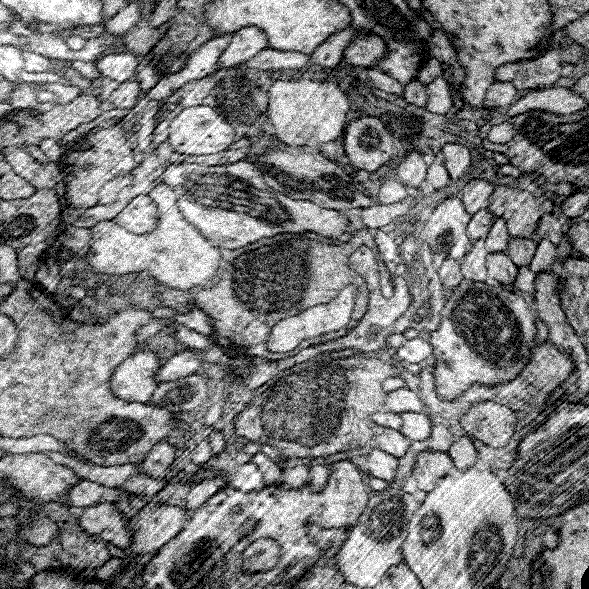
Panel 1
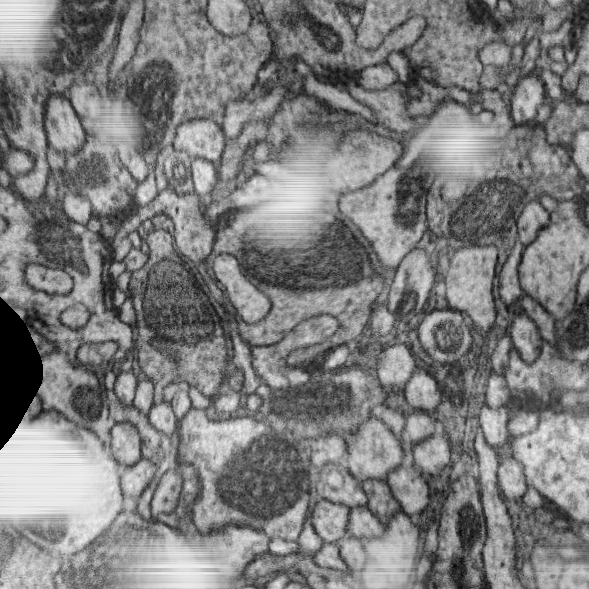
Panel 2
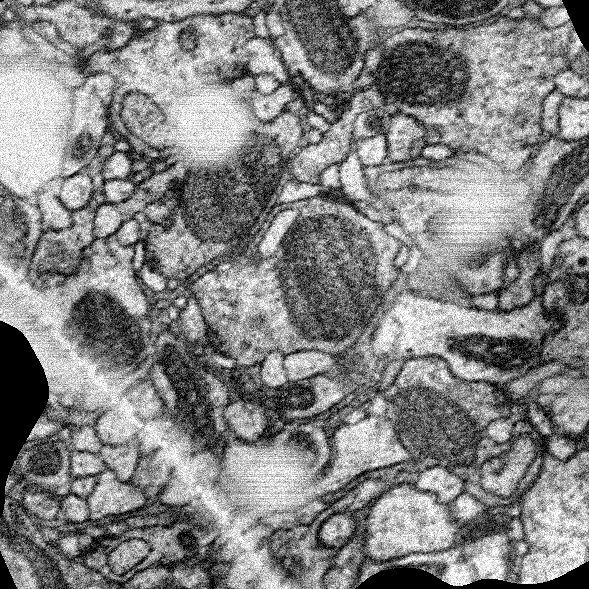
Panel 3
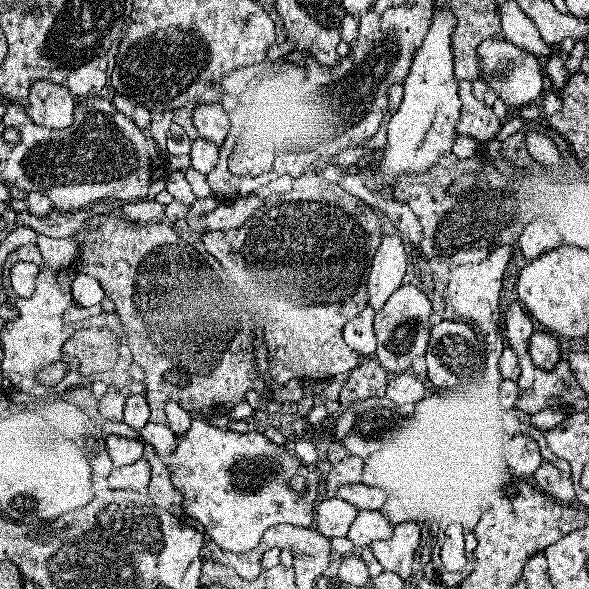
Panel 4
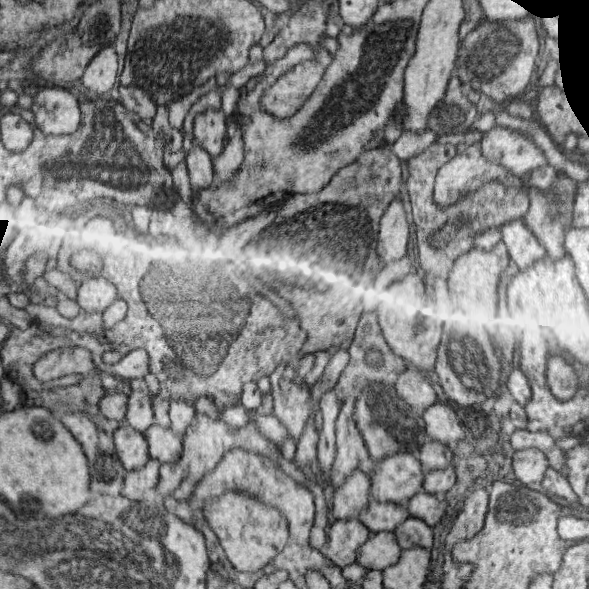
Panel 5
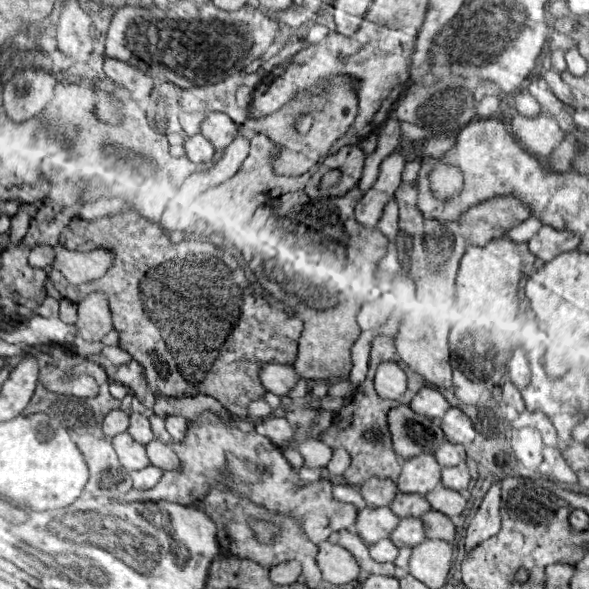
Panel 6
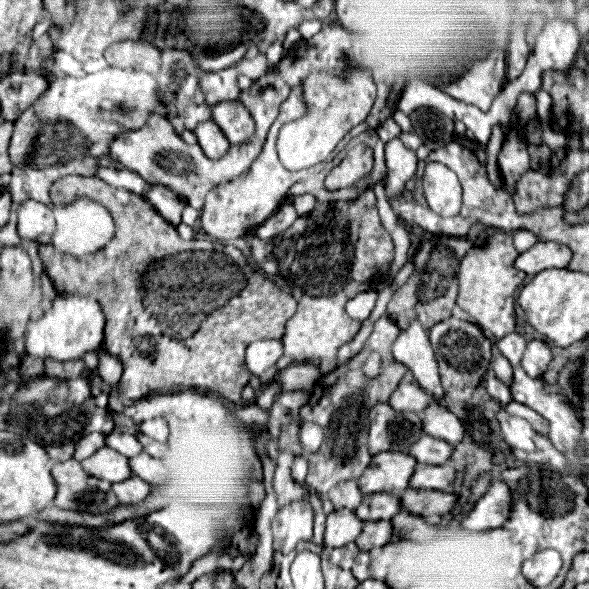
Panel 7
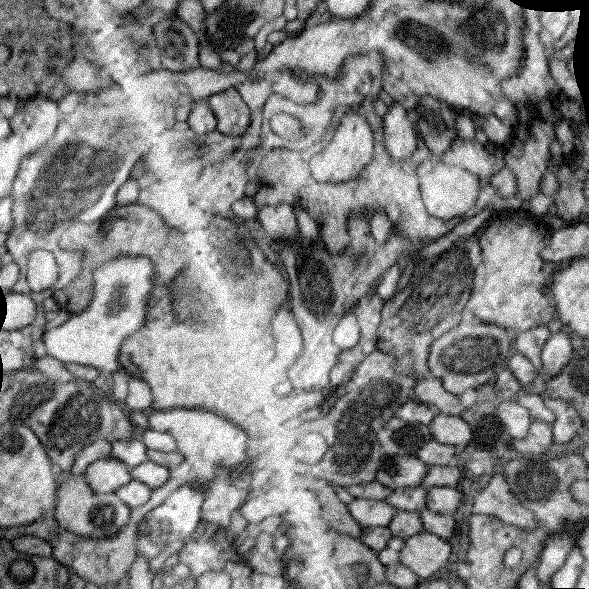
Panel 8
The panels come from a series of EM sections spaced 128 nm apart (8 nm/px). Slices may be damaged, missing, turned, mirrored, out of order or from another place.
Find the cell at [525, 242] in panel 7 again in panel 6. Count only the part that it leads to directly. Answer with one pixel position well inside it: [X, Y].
[521, 233]

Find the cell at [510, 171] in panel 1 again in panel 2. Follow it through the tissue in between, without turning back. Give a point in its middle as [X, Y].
[423, 568]

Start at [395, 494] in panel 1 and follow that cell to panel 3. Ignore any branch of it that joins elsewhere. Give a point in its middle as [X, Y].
[89, 123]

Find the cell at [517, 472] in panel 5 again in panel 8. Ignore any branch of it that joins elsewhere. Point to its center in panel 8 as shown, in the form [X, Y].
[516, 419]

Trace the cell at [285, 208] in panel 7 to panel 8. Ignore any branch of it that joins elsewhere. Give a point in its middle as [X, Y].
[281, 223]

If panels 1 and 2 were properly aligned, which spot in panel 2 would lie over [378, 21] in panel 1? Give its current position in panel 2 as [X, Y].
[552, 346]

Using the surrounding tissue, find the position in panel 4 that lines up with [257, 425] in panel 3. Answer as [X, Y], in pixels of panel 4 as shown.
[409, 378]

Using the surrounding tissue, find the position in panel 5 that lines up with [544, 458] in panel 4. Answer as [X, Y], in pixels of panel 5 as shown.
[552, 474]

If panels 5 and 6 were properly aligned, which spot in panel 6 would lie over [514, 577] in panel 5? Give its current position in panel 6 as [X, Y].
[523, 577]

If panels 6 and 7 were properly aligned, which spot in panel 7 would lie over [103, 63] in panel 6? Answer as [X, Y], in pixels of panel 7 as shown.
[101, 63]

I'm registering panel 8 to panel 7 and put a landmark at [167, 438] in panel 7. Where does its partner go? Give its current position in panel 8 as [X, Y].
[178, 449]

